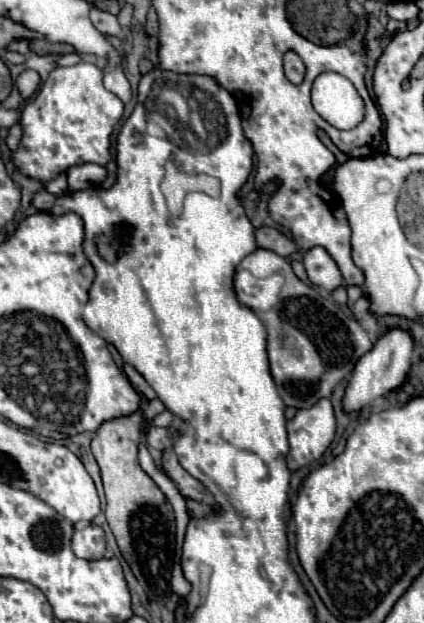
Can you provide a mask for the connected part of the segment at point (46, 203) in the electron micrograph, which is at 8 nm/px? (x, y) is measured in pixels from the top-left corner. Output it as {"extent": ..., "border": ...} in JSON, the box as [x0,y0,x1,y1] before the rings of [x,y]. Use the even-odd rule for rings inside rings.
{"extent":[32,189,56,211],"border":[[[40,189],[38,193],[34,193],[34,197],[32,197],[32,205],[38,209],[38,211],[50,211],[52,209],[52,205],[54,205],[54,201],[56,201],[56,195],[52,195],[52,193],[48,193],[46,189]]]}

